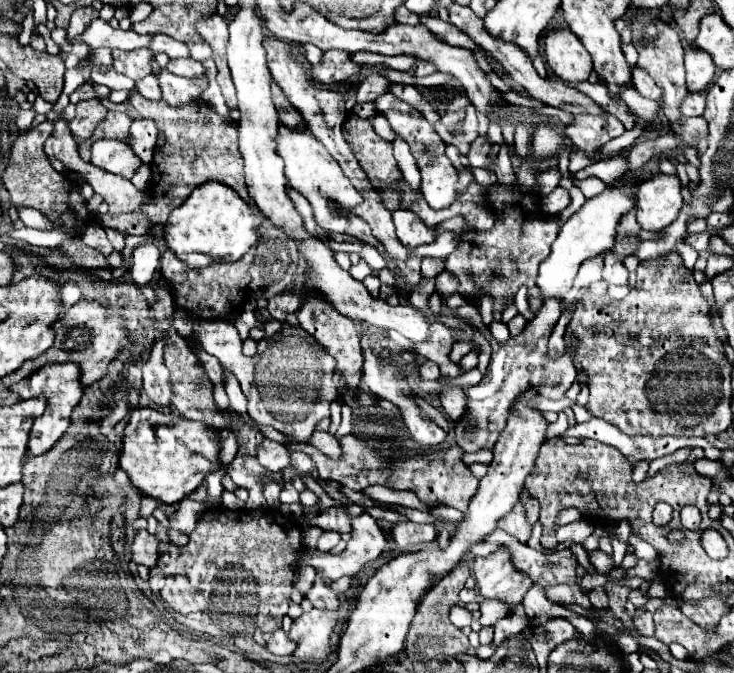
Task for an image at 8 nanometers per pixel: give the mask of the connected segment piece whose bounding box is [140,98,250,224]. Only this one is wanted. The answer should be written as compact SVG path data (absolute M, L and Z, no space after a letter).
M142 98L142 118L152 116L160 134L164 134L164 144L152 162L154 184L150 192L156 198L140 206L140 210L146 210L146 216L150 216L150 224L164 224L168 220L168 212L182 204L198 184L204 184L208 180L230 186L234 192L238 192L240 198L250 202L244 184L242 154L236 144L236 128L230 122L218 116L206 102L190 102L180 108L168 108L166 102L158 102L158 108L154 108L152 102L146 102Z

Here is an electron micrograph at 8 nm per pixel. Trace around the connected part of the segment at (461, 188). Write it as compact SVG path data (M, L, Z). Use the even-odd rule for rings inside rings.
M466 166L460 174L458 174L458 192L456 192L456 196L460 196L460 194L464 194L466 192L466 188L468 188L468 184L474 180L474 176L472 176L472 168L470 166Z

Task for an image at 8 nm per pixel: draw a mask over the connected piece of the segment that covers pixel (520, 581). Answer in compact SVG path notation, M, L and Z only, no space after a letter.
M498 548L498 552L486 558L474 558L474 578L478 582L478 590L484 598L504 600L508 604L508 614L512 606L522 604L524 594L530 590L532 580L518 572L510 562L508 548Z

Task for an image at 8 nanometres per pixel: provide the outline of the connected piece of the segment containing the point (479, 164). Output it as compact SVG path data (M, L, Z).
M478 136L478 138L470 144L468 160L470 160L470 166L472 166L472 168L486 168L486 166L494 168L494 162L490 162L488 156L486 156L488 150L490 150L490 146L492 146L492 144L488 144L488 140L482 138L482 136Z

